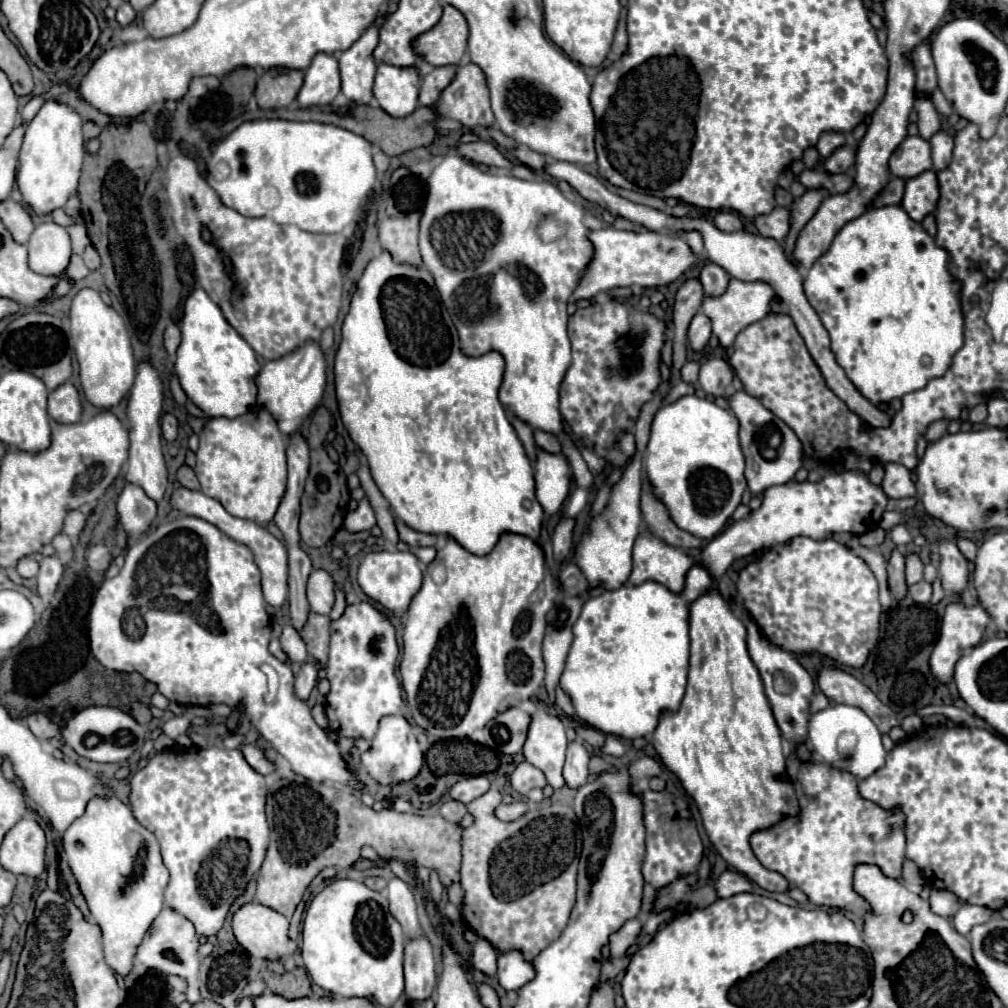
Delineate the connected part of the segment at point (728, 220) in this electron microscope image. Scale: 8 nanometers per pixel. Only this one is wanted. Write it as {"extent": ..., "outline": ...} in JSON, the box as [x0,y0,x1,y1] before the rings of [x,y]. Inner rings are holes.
{"extent":[713,211,743,233],"outline":[[[721,211],[721,213],[715,215],[713,221],[715,221],[715,227],[721,229],[721,231],[725,231],[725,233],[737,233],[737,231],[743,229],[741,217],[737,213],[725,213],[725,211]]]}

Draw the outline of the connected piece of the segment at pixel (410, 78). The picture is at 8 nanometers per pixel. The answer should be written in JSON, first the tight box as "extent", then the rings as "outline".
{"extent":[373,63,419,117],"outline":[[[379,63],[373,95],[381,109],[391,117],[407,117],[417,107],[419,81],[419,73],[413,67],[401,69]]]}

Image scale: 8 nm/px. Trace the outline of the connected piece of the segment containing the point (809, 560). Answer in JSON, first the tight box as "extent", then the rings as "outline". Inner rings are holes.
{"extent":[737,537,884,667],"outline":[[[795,537],[789,545],[779,545],[771,551],[765,551],[763,557],[751,561],[739,573],[737,597],[741,599],[743,607],[751,611],[755,623],[767,635],[767,639],[789,653],[815,651],[843,665],[861,667],[867,661],[869,651],[876,647],[877,639],[882,637],[881,620],[884,611],[879,603],[877,579],[863,559],[853,555],[835,539],[815,541],[811,537]]]}

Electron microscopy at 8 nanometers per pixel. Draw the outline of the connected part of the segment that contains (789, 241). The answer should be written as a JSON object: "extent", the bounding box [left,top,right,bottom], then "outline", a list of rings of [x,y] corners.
{"extent":[783,189,827,269],"outline":[[[809,189],[805,191],[803,197],[795,199],[793,207],[791,207],[791,215],[789,215],[789,233],[785,237],[785,243],[783,243],[783,249],[785,249],[785,255],[789,257],[789,261],[799,269],[799,261],[793,257],[793,251],[795,251],[795,243],[797,243],[797,237],[801,233],[801,229],[807,225],[807,221],[815,215],[817,207],[821,205],[821,201],[827,197],[827,189]]]}

